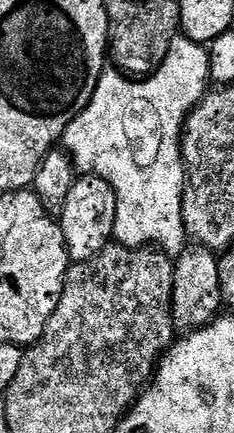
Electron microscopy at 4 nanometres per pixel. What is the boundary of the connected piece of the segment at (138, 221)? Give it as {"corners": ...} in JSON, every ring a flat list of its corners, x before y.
{"corners":[[179,35,157,72,144,79,130,79,120,71,102,73,89,106,67,127,63,148,82,174,102,177,115,191,117,214,113,236,128,249,156,247,163,253,180,255,187,249,183,223,183,199,187,174,181,158,181,135,185,120,210,88,210,50,190,37]]}

